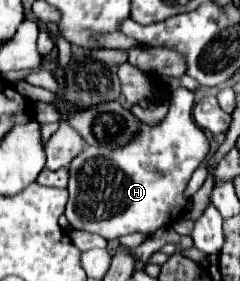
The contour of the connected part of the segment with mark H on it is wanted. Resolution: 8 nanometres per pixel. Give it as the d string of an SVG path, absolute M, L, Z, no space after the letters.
M177 89L171 93L171 107L163 121L157 125L141 123L133 139L117 149L107 147L85 147L79 157L75 157L69 165L69 201L65 209L65 217L73 229L97 233L105 239L117 239L121 235L129 233L143 233L153 235L161 227L169 227L175 223L189 203L185 197L185 187L193 175L193 171L199 167L201 161L209 155L209 141L201 127L193 121L193 101L195 95L187 89Z

